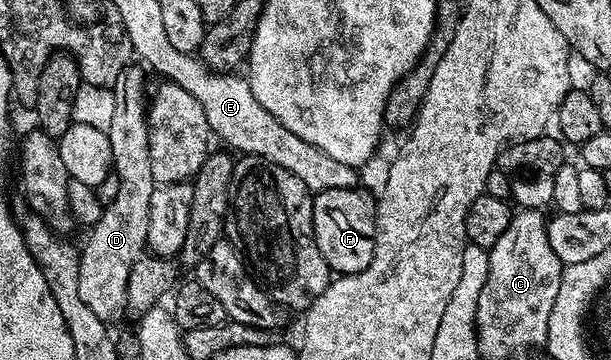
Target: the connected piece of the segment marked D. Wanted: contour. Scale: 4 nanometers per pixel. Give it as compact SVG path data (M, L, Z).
M129 65L115 81L114 117L111 118L107 135L113 153L112 171L118 177L118 193L114 201L105 206L100 220L87 232L88 240L84 247L82 243L80 251L78 291L82 293L82 301L90 305L94 317L109 325L115 324L115 319L122 318L128 311L126 281L130 281L134 261L145 254L148 245L146 229L150 225L150 197L158 185L150 169L150 99L146 91L144 95L144 74L143 66Z

